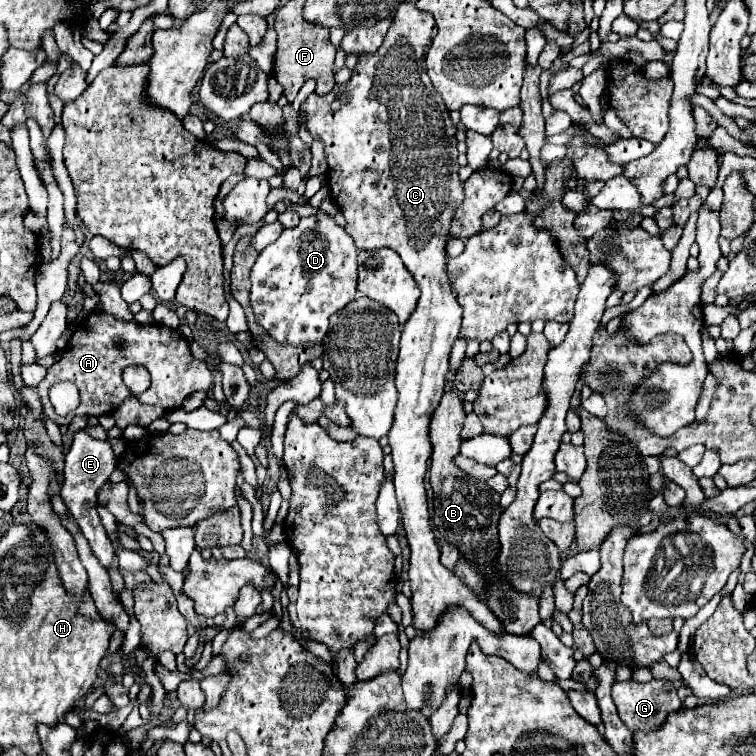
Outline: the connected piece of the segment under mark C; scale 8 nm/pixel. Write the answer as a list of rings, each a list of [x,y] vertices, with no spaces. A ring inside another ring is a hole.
[[[401,2],[397,14],[391,20],[391,28],[381,44],[381,48],[371,54],[371,58],[359,58],[357,70],[351,80],[343,86],[335,86],[333,92],[325,96],[317,96],[315,92],[301,104],[301,110],[307,112],[307,128],[311,136],[319,136],[325,142],[325,156],[329,164],[327,182],[333,200],[337,202],[341,214],[345,216],[345,232],[353,238],[359,250],[379,250],[391,248],[395,250],[411,276],[415,278],[421,298],[417,308],[413,310],[411,318],[403,326],[401,334],[401,350],[397,358],[397,376],[395,386],[399,392],[399,402],[395,408],[395,420],[389,430],[389,446],[395,464],[395,488],[397,488],[397,502],[403,514],[403,528],[411,548],[411,566],[409,566],[409,580],[411,580],[411,604],[413,604],[413,626],[417,632],[429,632],[435,628],[443,612],[449,608],[461,606],[465,608],[483,628],[491,630],[493,634],[501,634],[505,628],[499,624],[499,618],[493,616],[491,608],[475,596],[461,580],[443,564],[439,562],[439,546],[435,534],[429,524],[429,502],[425,490],[425,472],[427,460],[431,456],[431,442],[427,434],[429,418],[435,406],[439,404],[445,392],[445,380],[449,374],[449,352],[453,342],[457,340],[461,328],[461,306],[455,300],[455,292],[451,292],[451,284],[447,282],[445,274],[445,242],[449,234],[451,218],[455,210],[463,202],[463,188],[457,176],[457,140],[455,132],[457,126],[449,120],[449,110],[443,104],[441,96],[435,92],[429,76],[425,76],[425,54],[435,36],[435,20],[429,12],[423,12],[415,6],[415,2]],[[345,96],[347,100],[337,108],[329,110],[329,106],[339,98]]]

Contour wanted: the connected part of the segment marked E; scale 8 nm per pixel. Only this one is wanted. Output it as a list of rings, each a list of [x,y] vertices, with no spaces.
[[[77,430],[73,432],[73,440],[71,440],[71,448],[69,448],[69,454],[65,456],[65,484],[61,488],[61,498],[63,502],[67,504],[69,512],[73,514],[75,522],[79,524],[83,536],[87,538],[89,546],[91,546],[91,552],[93,556],[109,570],[109,566],[113,564],[115,560],[115,548],[111,544],[111,540],[107,538],[107,532],[105,528],[101,526],[101,520],[99,520],[99,514],[95,510],[95,504],[97,504],[97,490],[99,486],[111,476],[111,472],[115,470],[117,466],[117,460],[113,456],[113,448],[109,444],[109,440],[101,442],[101,440],[95,440],[91,438],[85,430]]]

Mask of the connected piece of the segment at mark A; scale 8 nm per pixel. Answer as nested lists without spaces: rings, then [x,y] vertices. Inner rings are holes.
[[[91,312],[77,324],[59,362],[53,364],[47,376],[39,382],[39,396],[43,402],[45,414],[59,426],[61,424],[69,426],[73,416],[77,414],[103,416],[103,414],[115,412],[119,404],[123,404],[123,400],[131,396],[129,388],[123,384],[123,378],[121,378],[127,366],[143,366],[151,374],[151,386],[143,394],[139,394],[137,400],[141,404],[161,406],[167,412],[181,408],[183,400],[191,396],[193,392],[197,390],[207,392],[213,386],[213,374],[209,372],[203,360],[199,360],[199,364],[193,362],[189,344],[177,330],[167,328],[163,324],[141,326],[141,324],[135,324],[133,320],[131,322],[117,320],[105,312]],[[115,338],[119,338],[121,344],[115,344]],[[57,382],[73,382],[79,388],[81,404],[73,414],[67,414],[67,416],[55,414],[49,400],[49,388]]]

